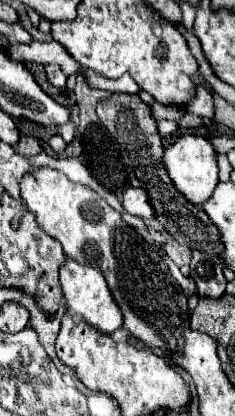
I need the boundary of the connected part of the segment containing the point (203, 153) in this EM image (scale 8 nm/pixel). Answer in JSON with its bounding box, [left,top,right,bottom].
[163,135,219,205]

